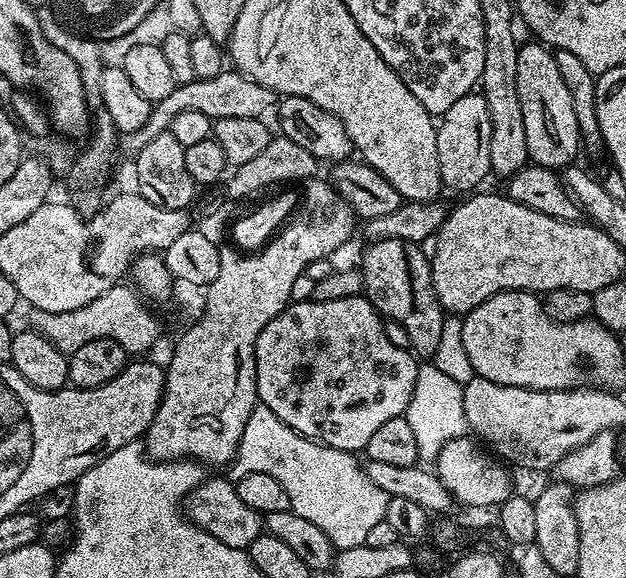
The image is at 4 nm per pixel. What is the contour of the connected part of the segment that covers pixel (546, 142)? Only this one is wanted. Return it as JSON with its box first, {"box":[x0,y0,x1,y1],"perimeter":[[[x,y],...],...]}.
{"box":[515,40,582,171],"perimeter":[[[532,40],[517,52],[515,84],[519,88],[519,105],[523,108],[523,129],[527,132],[530,163],[560,171],[574,161],[582,149],[579,124],[571,104],[571,92],[555,64],[555,53],[540,41]]]}

